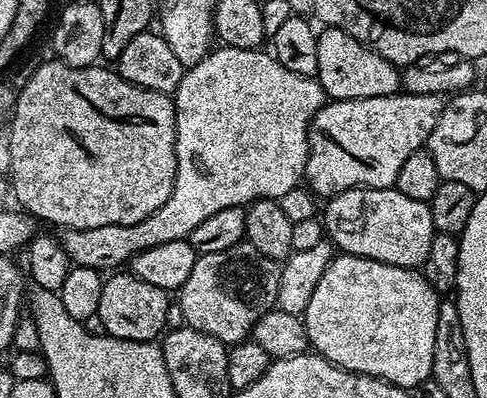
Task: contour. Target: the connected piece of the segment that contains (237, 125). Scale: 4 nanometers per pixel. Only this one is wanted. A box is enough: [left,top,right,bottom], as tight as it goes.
[61,45,325,272]

